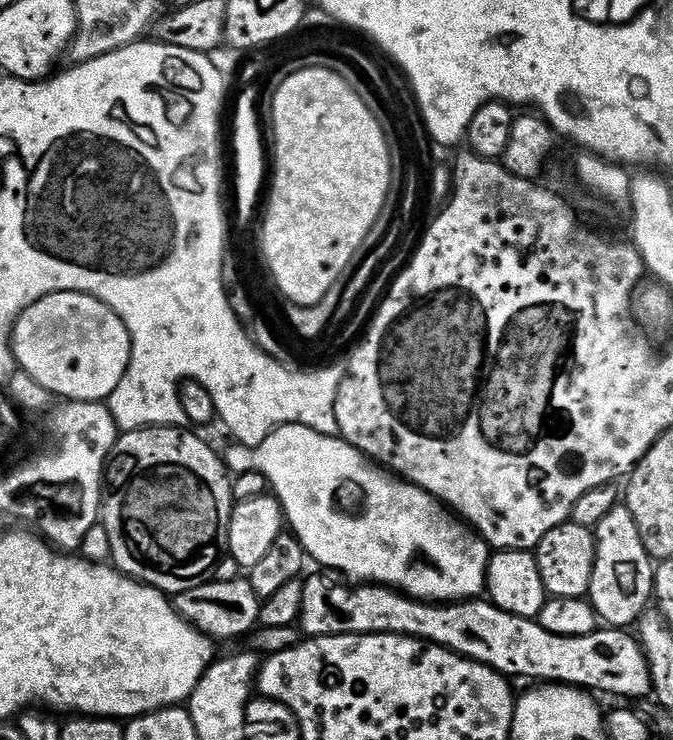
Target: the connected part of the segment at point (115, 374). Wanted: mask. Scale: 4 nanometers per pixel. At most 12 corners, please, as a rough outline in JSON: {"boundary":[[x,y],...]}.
{"boundary":[[85,292],[26,306],[10,337],[18,368],[65,400],[102,400],[130,334]]}

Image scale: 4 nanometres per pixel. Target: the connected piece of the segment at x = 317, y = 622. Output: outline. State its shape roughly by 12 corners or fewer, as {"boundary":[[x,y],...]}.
{"boundary":[[308,576],[305,637],[397,632],[505,678],[648,696],[620,626],[550,634],[487,598]]}

